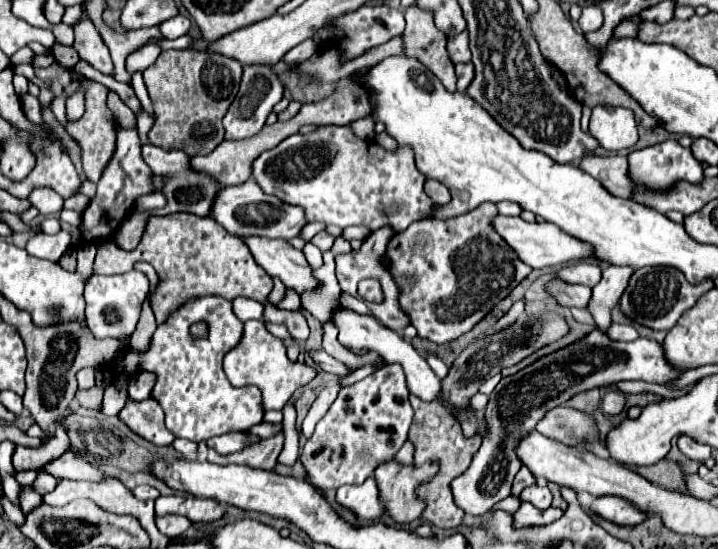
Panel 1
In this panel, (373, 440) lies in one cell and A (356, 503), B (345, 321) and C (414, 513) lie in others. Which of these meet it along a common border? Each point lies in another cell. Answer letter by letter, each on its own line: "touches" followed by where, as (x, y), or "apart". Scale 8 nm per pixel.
A: touches (355, 483)
B: touches (403, 371)
C: touches (382, 462)

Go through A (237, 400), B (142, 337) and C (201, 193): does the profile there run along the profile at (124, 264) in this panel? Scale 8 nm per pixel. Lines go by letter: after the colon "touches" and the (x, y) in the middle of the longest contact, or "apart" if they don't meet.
A: touches (193, 298)
B: touches (152, 311)
C: touches (191, 213)

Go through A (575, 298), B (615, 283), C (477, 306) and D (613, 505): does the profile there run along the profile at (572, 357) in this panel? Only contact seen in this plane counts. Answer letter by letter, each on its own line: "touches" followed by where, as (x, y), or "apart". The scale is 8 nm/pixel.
A: apart
B: touches (602, 331)
C: apart
D: apart

